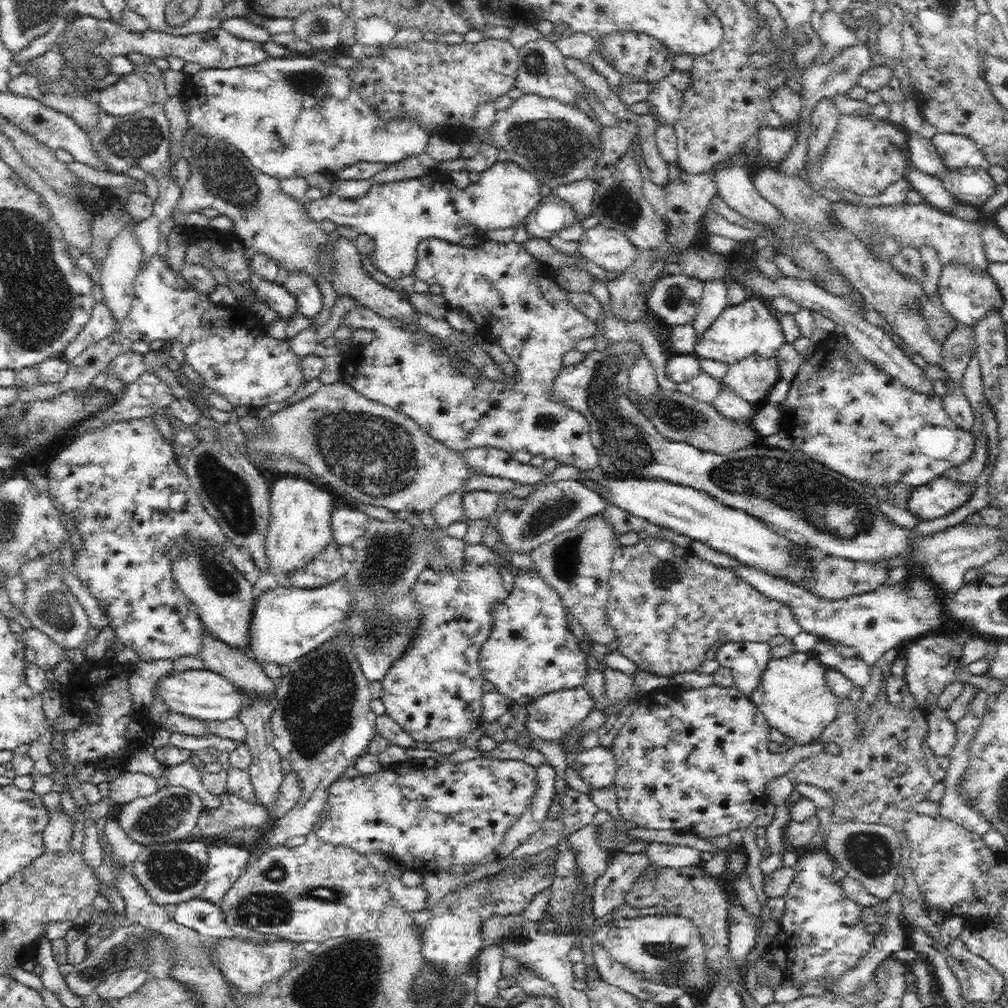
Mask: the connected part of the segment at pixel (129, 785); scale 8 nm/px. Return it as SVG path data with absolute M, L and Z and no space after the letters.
M124 770L108 780L110 799L120 806L130 804L134 799L152 796L159 788L152 777Z

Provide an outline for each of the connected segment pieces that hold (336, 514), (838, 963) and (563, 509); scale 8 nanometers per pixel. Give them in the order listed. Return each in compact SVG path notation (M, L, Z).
M333 508L331 513L331 531L333 540L340 545L350 545L352 540L356 540L368 522L370 514L353 508Z
M825 851L803 852L793 866L795 877L785 894L786 910L775 941L774 957L782 974L800 981L800 986L809 980L821 978L836 980L848 968L855 966L856 960L860 959L871 946L870 940L874 935L867 932L866 924L861 920L863 909L859 908L854 901L847 899L839 883L835 883L832 879L832 872L836 867L835 862Z
M576 480L548 482L540 489L532 490L526 498L522 498L518 512L506 509L496 516L498 524L495 529L498 531L498 539L490 549L498 556L496 560L502 566L512 570L511 562L514 555L531 554L558 534L576 528L586 518L602 514L604 508L604 500Z

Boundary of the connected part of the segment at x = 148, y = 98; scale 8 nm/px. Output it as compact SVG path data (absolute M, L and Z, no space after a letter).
M135 72L122 76L97 98L104 115L126 117L152 104L152 94L148 83Z

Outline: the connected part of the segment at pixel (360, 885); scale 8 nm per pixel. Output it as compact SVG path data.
M313 830L307 834L306 842L289 848L282 844L268 846L253 857L249 867L240 875L228 891L221 905L226 914L225 922L256 930L264 934L277 935L297 944L326 942L336 936L358 934L375 928L384 902L390 896L388 879L382 877L363 853L342 845L322 840Z

